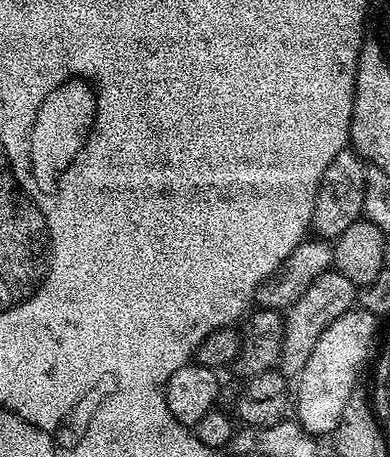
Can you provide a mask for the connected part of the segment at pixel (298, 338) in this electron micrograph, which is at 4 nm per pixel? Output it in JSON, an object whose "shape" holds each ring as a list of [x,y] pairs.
{"shape":[[[330,269],[327,273],[323,273],[323,277],[319,277],[319,281],[315,281],[315,285],[311,285],[311,289],[307,289],[307,293],[303,293],[303,297],[299,297],[299,301],[295,301],[293,307],[288,308],[285,315],[283,353],[279,364],[280,370],[286,376],[300,376],[327,325],[343,317],[343,313],[354,310],[357,289],[358,286],[348,280],[343,273]]]}

